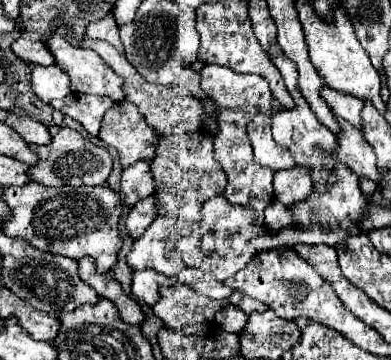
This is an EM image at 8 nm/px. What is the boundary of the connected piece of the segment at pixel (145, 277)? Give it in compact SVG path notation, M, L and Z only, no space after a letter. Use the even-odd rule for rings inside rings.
M153 269L135 271L133 283L131 283L131 293L139 301L145 301L149 307L153 307L159 299L159 285L177 285L177 283L179 283L177 277L165 277Z

